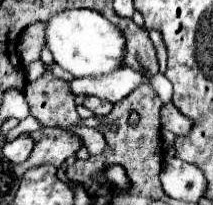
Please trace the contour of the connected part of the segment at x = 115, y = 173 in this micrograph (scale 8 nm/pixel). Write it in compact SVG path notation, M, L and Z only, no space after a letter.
M119 165L107 167L107 171L105 171L105 177L107 177L109 181L113 181L115 185L119 185L121 189L127 189L127 187L129 187L129 179L127 179L127 175L125 175L123 167L119 167Z

